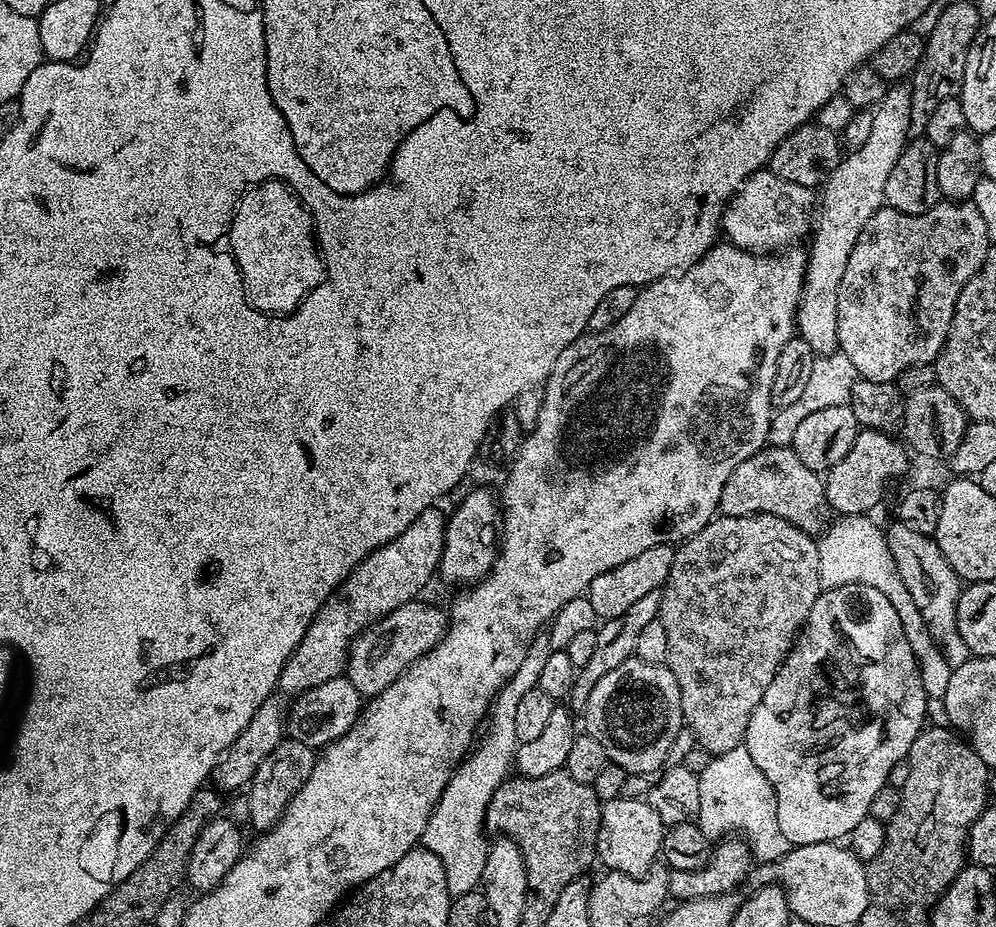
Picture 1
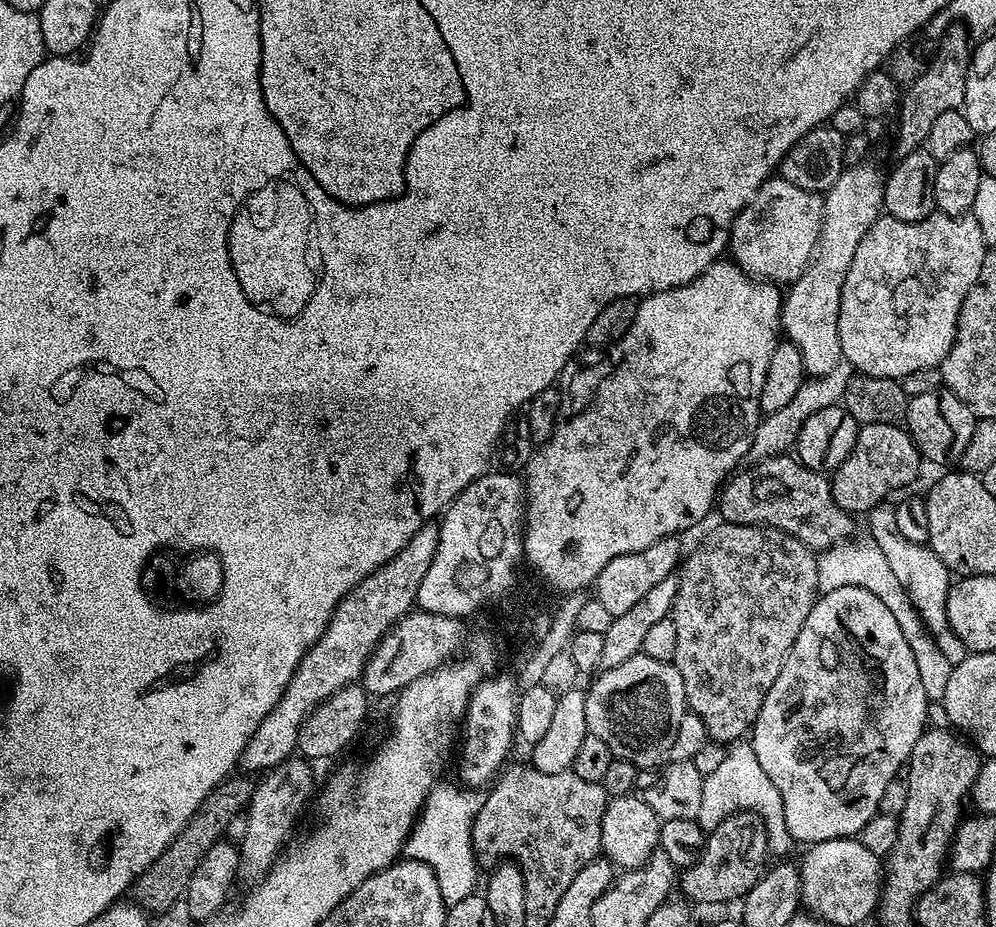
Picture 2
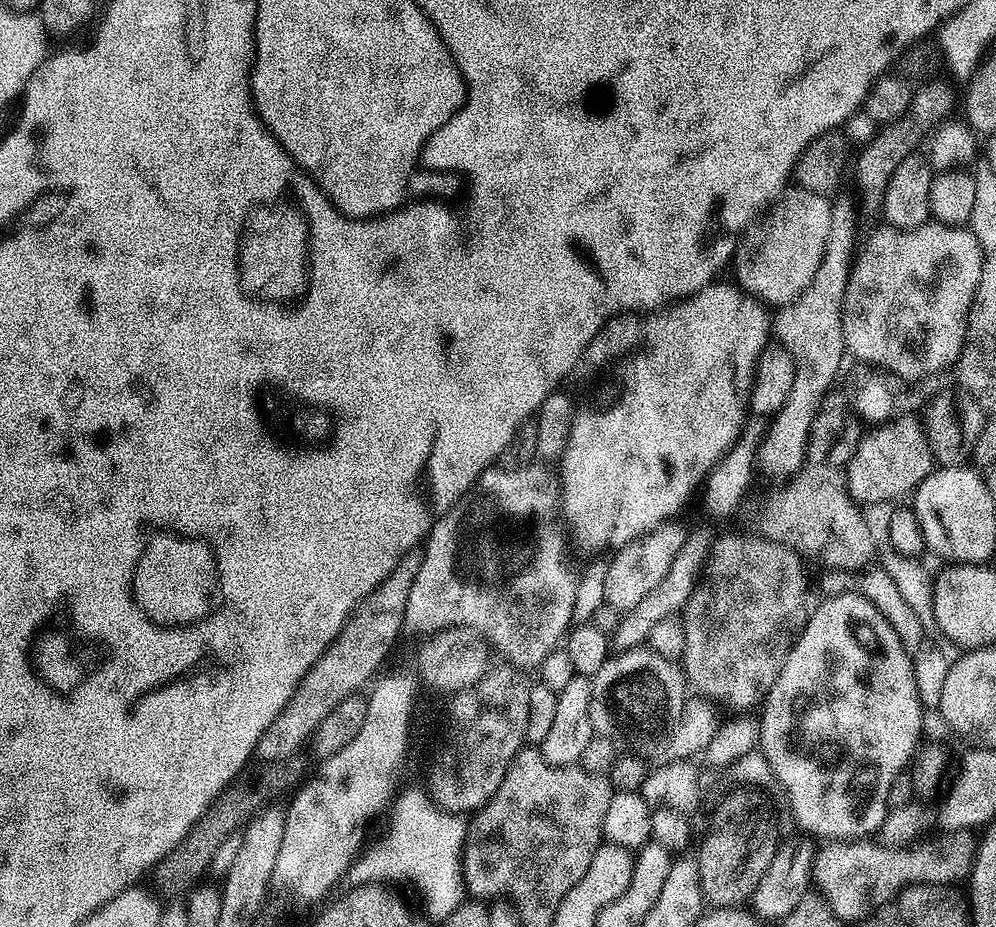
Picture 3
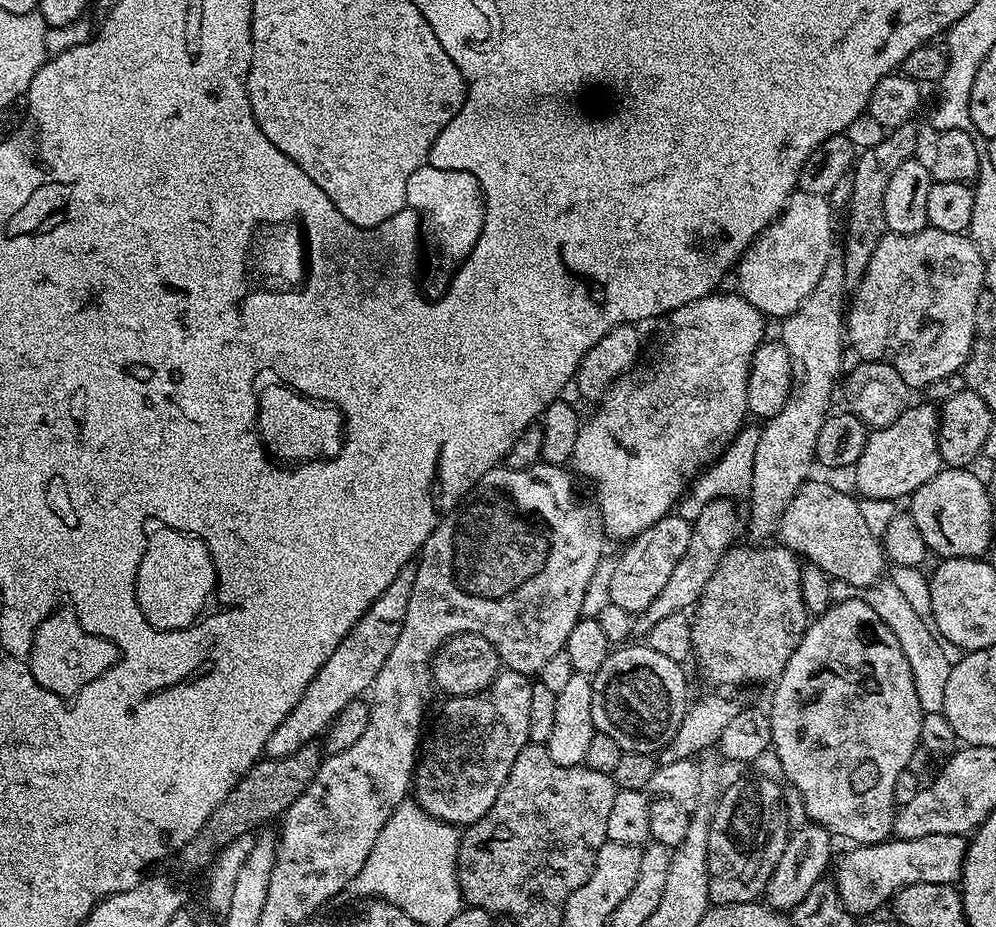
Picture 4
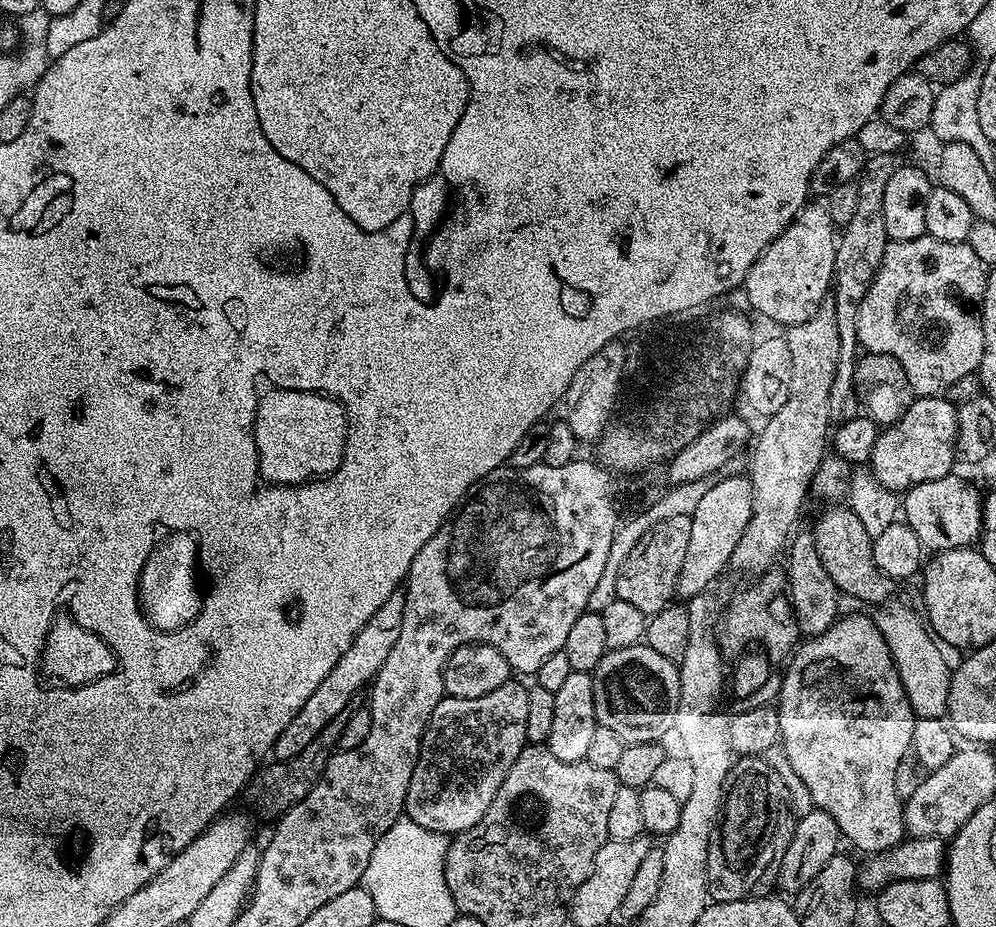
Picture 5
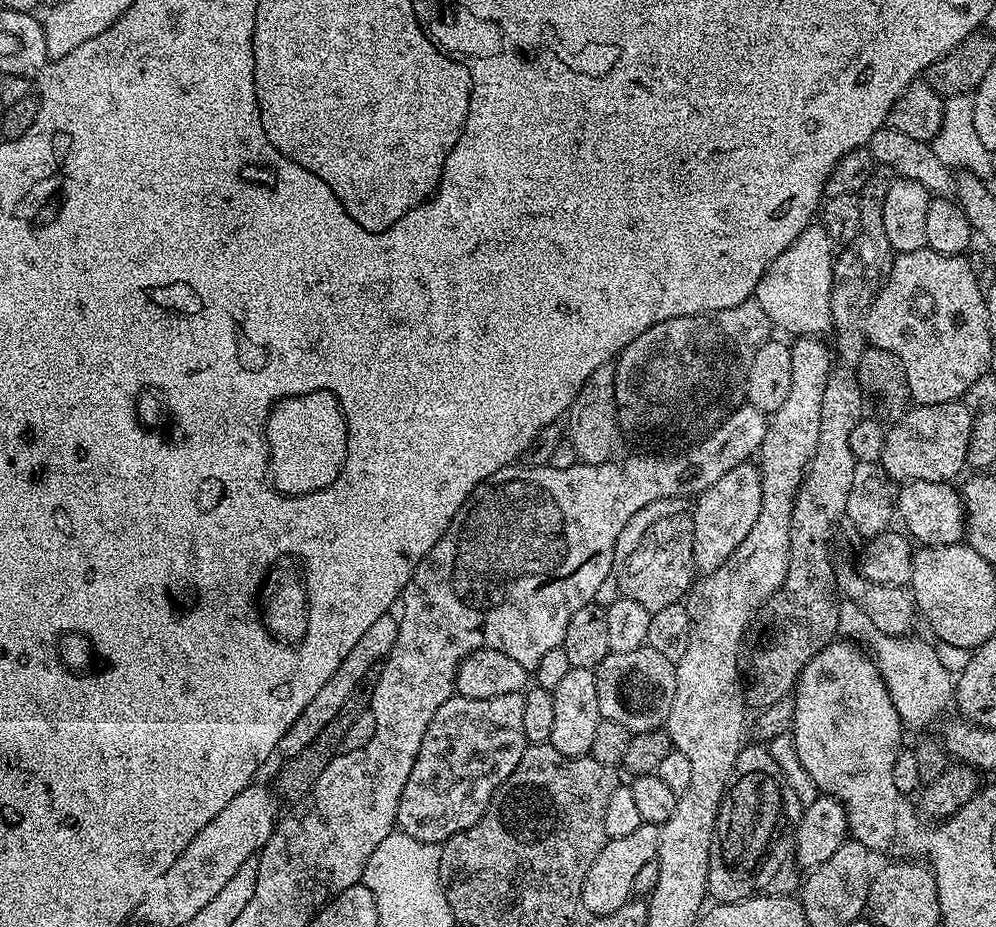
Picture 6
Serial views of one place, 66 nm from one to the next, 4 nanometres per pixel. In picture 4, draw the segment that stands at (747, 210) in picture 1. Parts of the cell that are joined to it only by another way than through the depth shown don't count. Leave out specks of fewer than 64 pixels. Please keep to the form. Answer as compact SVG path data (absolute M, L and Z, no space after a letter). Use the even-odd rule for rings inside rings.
M803 190L793 192L788 204L781 210L780 217L763 228L753 244L749 244L747 250L740 255L740 262L734 269L737 284L735 287L739 295L744 296L746 302L750 302L750 306L763 312L765 317L783 318L794 314L794 310L802 306L810 290L818 286L818 278L822 278L822 270L826 270L826 262L834 255L832 215L834 215L834 209L825 197Z

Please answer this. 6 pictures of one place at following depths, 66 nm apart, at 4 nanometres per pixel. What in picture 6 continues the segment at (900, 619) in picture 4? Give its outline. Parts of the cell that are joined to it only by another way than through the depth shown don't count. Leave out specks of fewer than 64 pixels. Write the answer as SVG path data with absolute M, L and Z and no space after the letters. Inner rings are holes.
M881 635L880 641L873 648L870 648L871 655L874 657L880 676L886 682L890 690L890 698L898 710L898 718L901 725L907 728L924 728L931 720L936 719L944 710L947 704L951 705L954 700L954 676L953 673L942 666L938 659L935 647L924 640L915 640L915 635L907 636L886 636Z

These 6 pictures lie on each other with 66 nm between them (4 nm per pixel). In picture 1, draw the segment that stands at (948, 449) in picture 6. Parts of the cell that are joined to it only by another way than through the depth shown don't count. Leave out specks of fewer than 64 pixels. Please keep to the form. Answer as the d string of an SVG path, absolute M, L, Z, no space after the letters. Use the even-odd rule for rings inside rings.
M872 428L857 431L854 446L850 446L850 450L846 450L846 456L828 469L823 477L824 497L829 509L840 516L862 516L871 513L871 508L883 498L884 487L895 476L900 476L907 470L907 455L909 456L909 453L905 445L895 435L876 432Z

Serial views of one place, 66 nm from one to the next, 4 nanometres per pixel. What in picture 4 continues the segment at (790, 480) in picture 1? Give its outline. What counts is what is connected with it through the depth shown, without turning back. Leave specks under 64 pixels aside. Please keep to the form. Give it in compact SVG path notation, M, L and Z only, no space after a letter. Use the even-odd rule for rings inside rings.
M816 479L805 480L780 515L779 543L807 563L818 566L833 581L841 580L857 590L880 583L886 565L882 540L878 533L866 526L860 500L851 491L835 488L828 480Z

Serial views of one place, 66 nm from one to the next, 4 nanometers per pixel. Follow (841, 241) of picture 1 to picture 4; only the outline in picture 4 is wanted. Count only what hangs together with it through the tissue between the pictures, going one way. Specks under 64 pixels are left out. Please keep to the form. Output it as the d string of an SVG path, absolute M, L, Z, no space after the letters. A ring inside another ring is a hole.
M834 254L826 262L826 270L822 270L822 278L818 278L818 286L810 290L802 306L798 306L794 314L783 317L781 324L784 325L780 328L778 339L786 346L792 359L792 385L790 394L786 398L786 406L782 406L782 410L778 410L778 414L774 414L771 420L761 427L758 450L754 450L754 482L750 493L752 517L748 520L748 532L756 539L753 541L767 541L764 539L771 532L773 535L777 531L780 515L786 510L790 498L794 498L794 494L804 485L805 480L813 475L818 430L822 430L822 422L830 415L830 409L833 407L831 406L832 391L835 388L837 391L838 381L842 376L840 363L844 360L844 348L846 352L846 297L849 292L850 285L846 282L844 257Z

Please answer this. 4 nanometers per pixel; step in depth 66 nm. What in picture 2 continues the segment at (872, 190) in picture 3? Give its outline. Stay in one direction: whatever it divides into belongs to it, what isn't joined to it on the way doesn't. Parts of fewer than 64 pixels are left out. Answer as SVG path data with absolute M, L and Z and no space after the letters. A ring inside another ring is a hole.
M957 22L944 30L943 36L941 36L938 40L938 43L935 45L937 46L936 52L934 48L934 55L929 59L928 63L924 65L924 72L922 75L919 76L918 79L915 80L910 85L907 85L906 91L908 92L905 94L903 93L902 99L899 101L898 104L898 113L900 112L900 121L896 124L896 141L893 142L892 148L896 151L895 155L897 157L905 156L906 154L910 154L914 151L915 148L922 148L925 147L927 142L927 135L930 134L930 130L933 129L934 122L937 121L937 117L941 116L946 110L956 110L956 109L963 109L964 106L964 95L966 94L966 78L968 77L968 65L970 63L970 44L968 48L968 40L970 41L970 33L967 28L964 27L963 24Z

